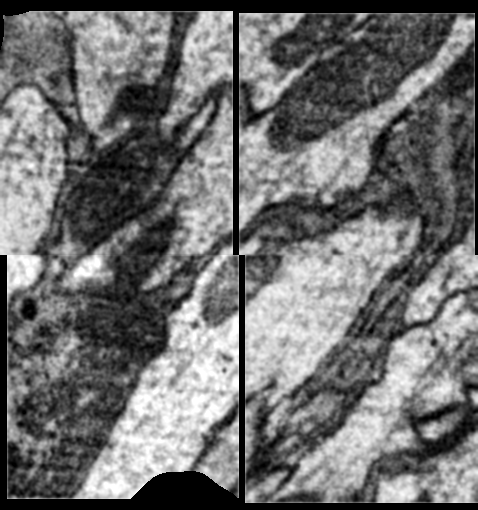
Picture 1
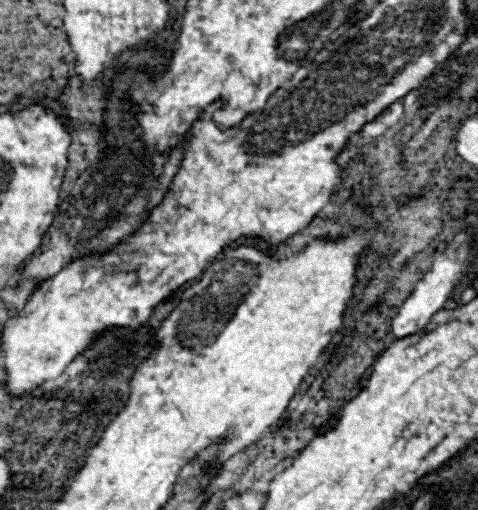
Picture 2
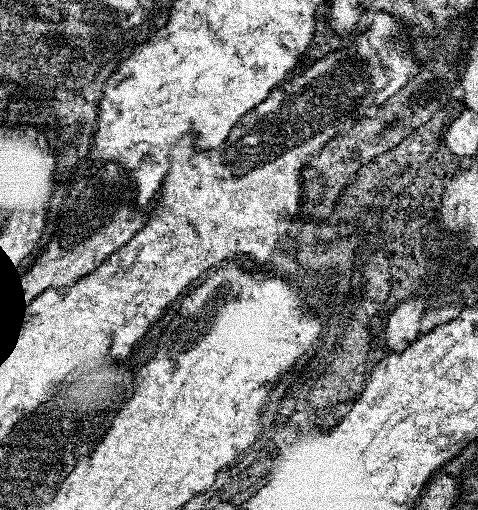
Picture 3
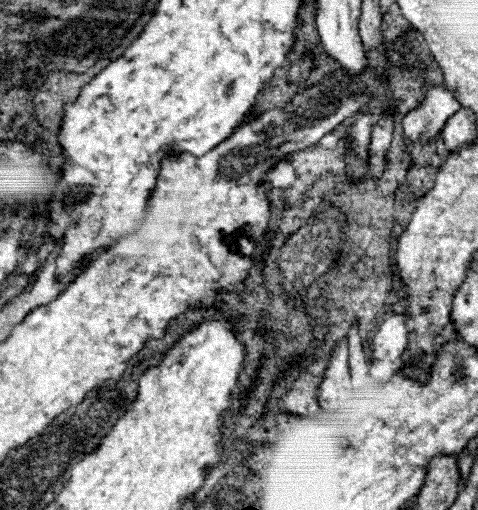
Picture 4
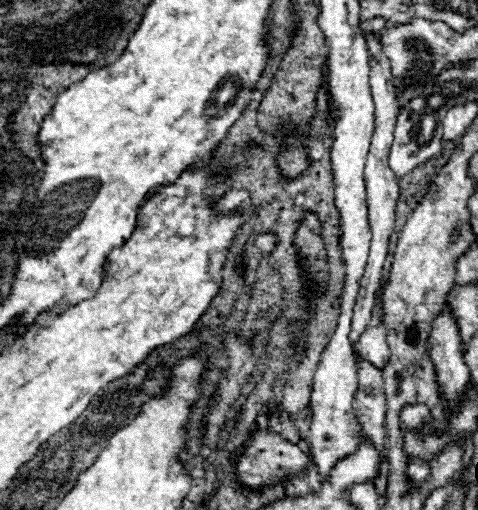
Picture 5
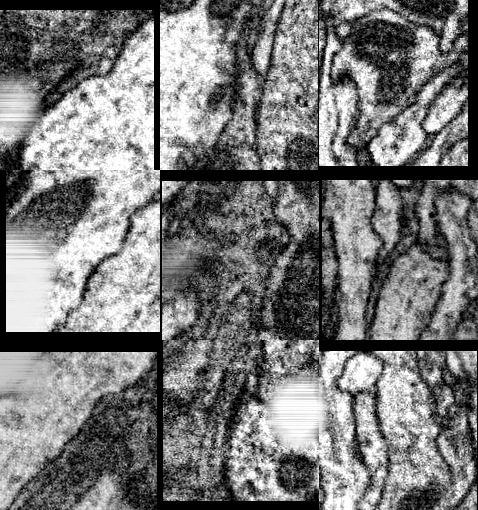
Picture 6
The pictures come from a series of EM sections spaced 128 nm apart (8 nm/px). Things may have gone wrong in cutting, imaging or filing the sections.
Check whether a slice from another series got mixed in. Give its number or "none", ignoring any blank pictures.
none

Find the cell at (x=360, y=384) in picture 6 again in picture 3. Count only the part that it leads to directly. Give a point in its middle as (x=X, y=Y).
(x=402, y=329)

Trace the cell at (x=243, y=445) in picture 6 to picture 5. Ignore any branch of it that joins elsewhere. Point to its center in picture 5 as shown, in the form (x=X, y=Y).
(x=269, y=460)

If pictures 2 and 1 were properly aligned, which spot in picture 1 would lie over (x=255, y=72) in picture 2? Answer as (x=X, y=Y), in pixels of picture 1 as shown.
(x=251, y=85)

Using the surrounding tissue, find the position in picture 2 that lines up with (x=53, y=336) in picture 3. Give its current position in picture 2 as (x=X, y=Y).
(x=53, y=336)

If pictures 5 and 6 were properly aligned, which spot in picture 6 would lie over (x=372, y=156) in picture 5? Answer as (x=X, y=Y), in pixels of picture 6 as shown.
(x=362, y=151)

